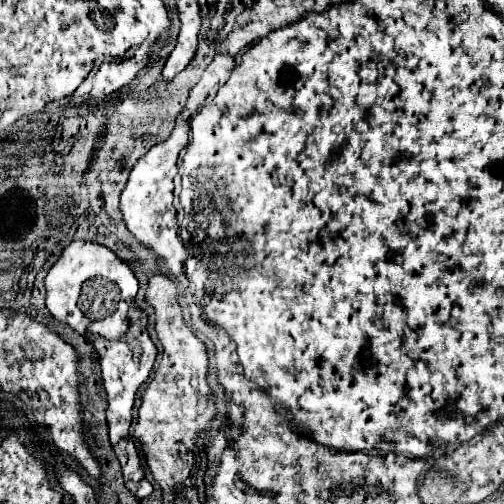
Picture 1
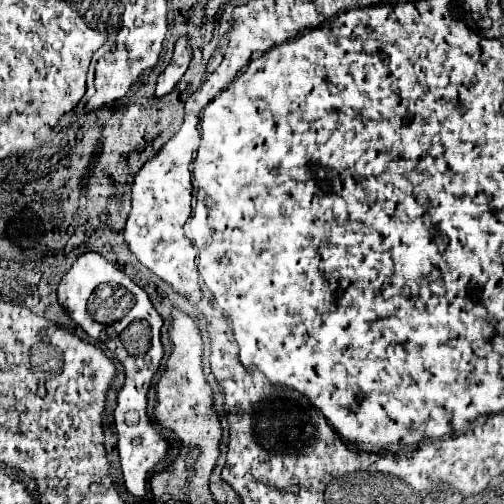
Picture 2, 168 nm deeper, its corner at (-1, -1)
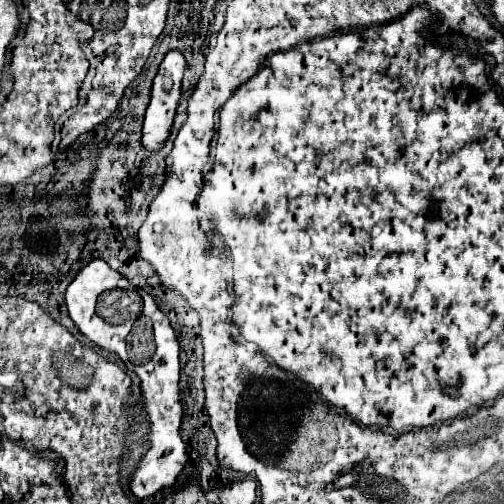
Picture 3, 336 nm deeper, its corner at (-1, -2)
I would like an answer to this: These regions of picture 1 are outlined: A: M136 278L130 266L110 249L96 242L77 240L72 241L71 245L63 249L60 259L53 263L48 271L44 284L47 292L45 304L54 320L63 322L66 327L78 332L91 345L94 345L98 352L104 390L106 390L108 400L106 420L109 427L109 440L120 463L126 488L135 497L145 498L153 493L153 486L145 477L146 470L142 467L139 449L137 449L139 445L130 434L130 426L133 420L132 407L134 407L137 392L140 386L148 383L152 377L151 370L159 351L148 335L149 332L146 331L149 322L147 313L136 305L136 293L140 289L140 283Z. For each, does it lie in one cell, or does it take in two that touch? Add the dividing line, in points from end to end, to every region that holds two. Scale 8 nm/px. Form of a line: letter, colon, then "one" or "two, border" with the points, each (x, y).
A: one

